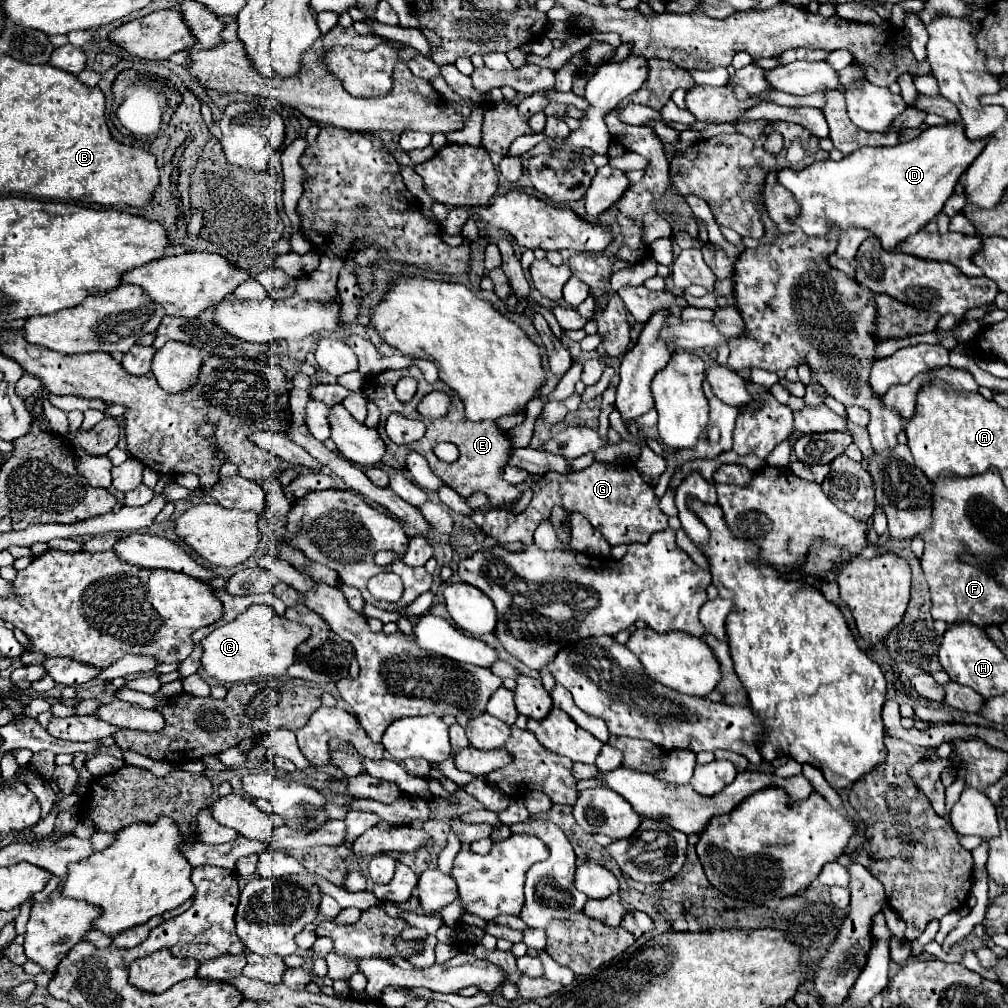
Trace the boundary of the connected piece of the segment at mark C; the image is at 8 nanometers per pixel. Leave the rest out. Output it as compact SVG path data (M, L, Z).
M253 604L241 612L233 622L215 628L201 640L201 666L217 684L247 682L257 676L285 676L287 668L295 662L297 646L309 638L309 628L279 618L269 606Z

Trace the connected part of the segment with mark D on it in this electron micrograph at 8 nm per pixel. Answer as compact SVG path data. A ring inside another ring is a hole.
M963 124L931 126L915 140L889 148L857 148L839 162L813 162L801 172L785 168L777 178L799 204L799 214L789 222L803 228L805 234L827 236L831 230L865 228L891 252L941 212L957 180L983 146L983 140L971 142L965 138Z

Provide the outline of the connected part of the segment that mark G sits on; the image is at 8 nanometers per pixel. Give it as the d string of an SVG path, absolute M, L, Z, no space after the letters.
M593 462L589 468L571 474L549 472L533 486L535 496L521 514L511 514L505 508L493 508L485 512L485 534L497 542L521 542L533 544L533 532L541 520L549 518L551 506L565 506L567 512L581 512L595 528L601 530L611 546L649 542L651 534L667 528L667 514L659 508L655 488L647 484L635 466L615 466L607 462Z

